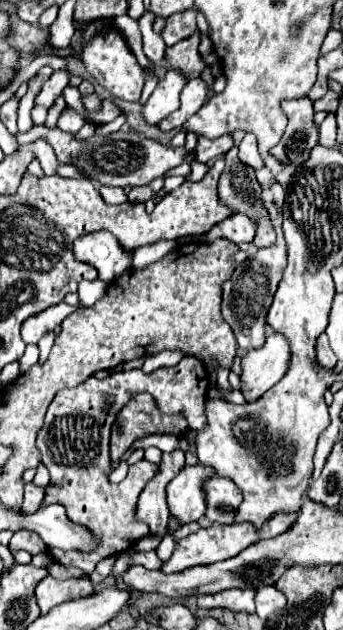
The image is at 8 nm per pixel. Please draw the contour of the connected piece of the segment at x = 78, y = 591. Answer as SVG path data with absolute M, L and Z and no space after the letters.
M47 576L45 580L39 582L39 586L35 588L35 598L37 604L41 608L41 614L47 614L53 606L67 602L67 600L75 600L81 596L89 596L93 594L93 584L89 578L83 580L55 580L51 576Z

